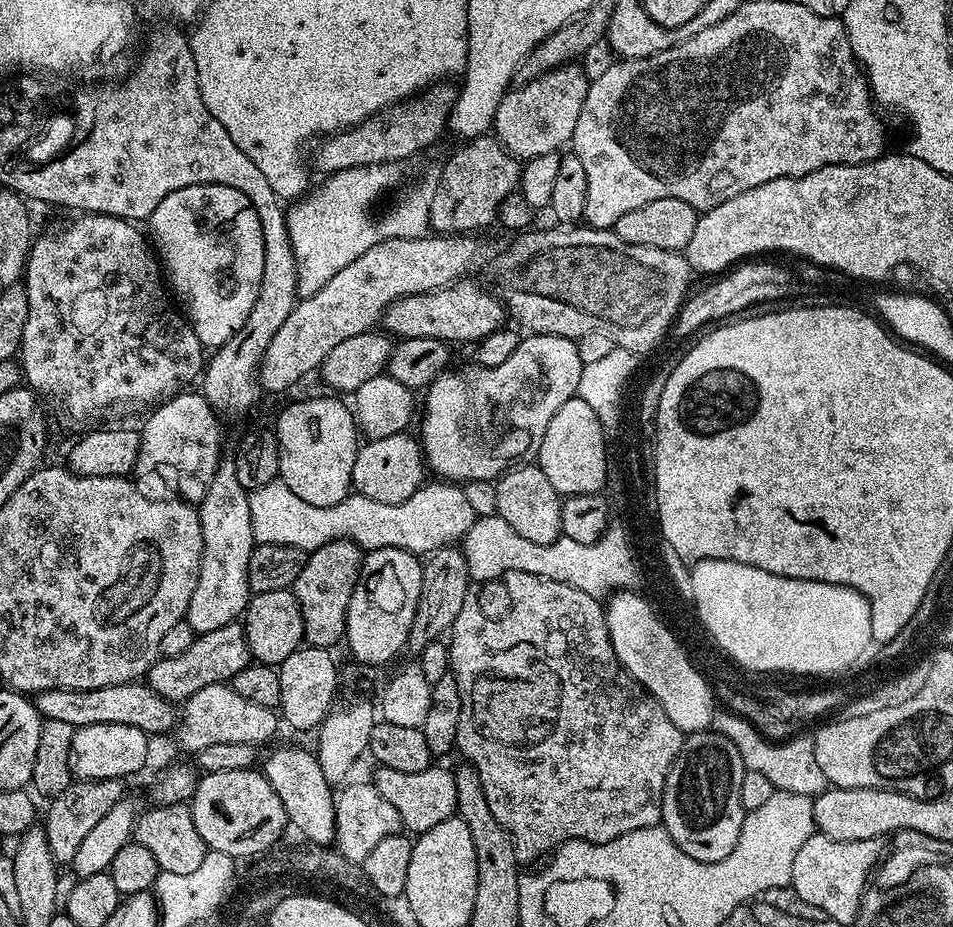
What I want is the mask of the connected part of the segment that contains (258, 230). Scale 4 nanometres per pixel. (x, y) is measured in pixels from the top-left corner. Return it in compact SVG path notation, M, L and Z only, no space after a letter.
M221 184L186 186L182 190L174 190L162 198L162 202L158 202L150 218L151 224L150 240L155 255L166 273L167 283L174 296L176 291L175 299L183 315L192 325L194 334L198 334L198 342L208 350L220 348L230 338L234 338L238 330L242 330L242 322L246 322L254 306L254 298L258 298L258 286L262 286L262 222L258 222L258 214L250 198L246 198L242 190Z

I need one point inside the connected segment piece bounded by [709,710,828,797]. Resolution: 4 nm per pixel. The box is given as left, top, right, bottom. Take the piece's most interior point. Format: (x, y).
(791, 766)

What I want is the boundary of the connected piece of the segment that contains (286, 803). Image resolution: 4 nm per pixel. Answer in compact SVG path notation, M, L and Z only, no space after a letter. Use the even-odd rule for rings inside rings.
M276 748L265 758L262 771L270 786L274 786L274 794L278 794L282 801L289 825L293 829L296 827L309 840L305 840L309 845L331 845L336 838L336 796L333 785L326 782L326 774L322 774L322 766L316 761L315 755L304 748Z

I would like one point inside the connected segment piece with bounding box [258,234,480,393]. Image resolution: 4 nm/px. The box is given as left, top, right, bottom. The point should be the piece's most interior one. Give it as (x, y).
(354, 301)

